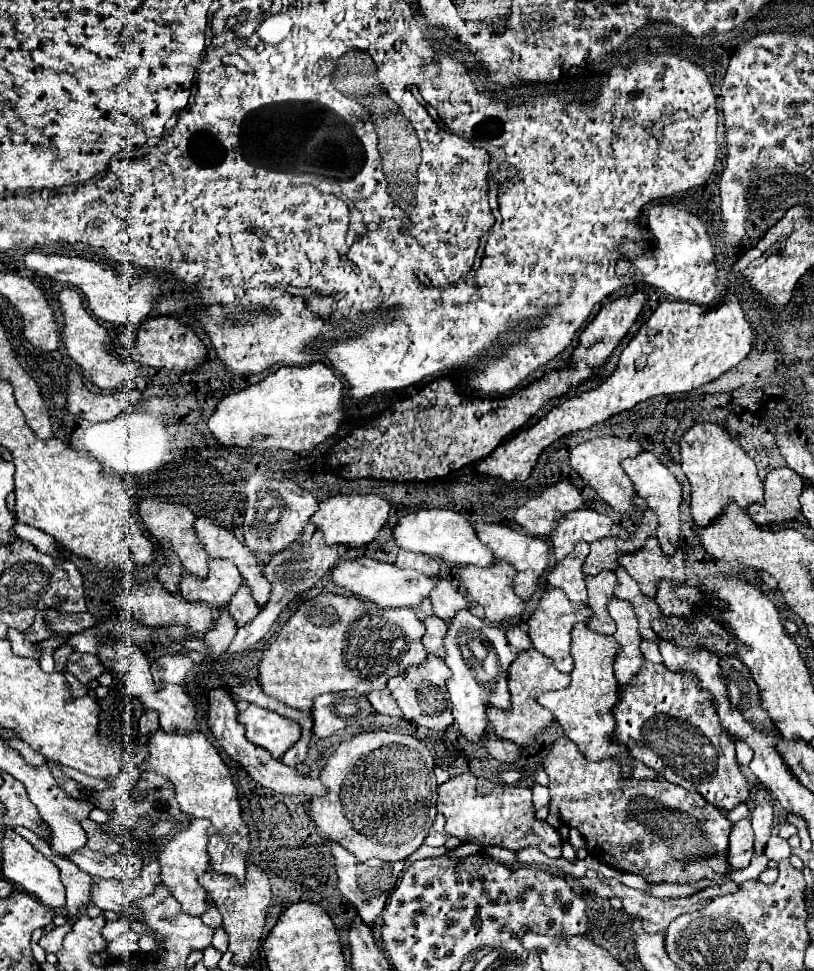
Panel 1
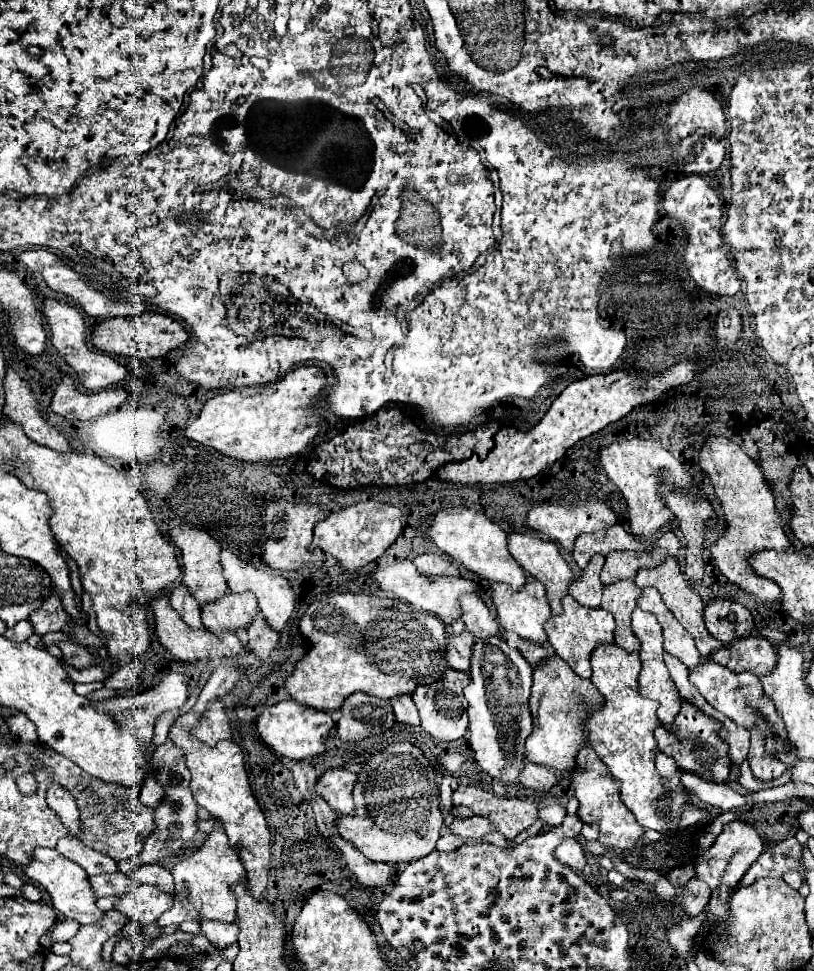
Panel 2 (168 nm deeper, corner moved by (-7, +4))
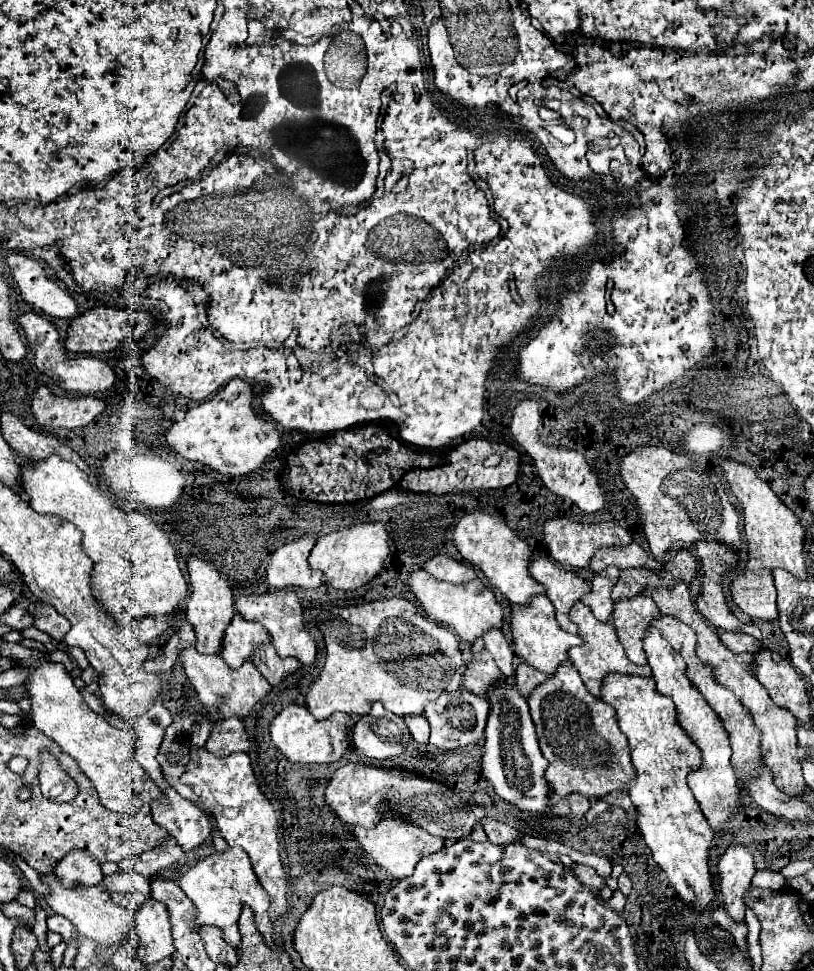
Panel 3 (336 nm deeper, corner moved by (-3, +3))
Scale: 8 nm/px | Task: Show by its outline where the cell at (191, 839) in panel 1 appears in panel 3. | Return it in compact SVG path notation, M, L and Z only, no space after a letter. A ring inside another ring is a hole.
M226 848L224 852L212 854L206 860L194 864L190 870L186 870L178 882L182 892L188 896L188 900L194 904L194 920L196 924L210 924L222 928L226 932L226 942L230 942L234 948L240 946L240 932L238 932L238 916L242 902L250 904L254 914L258 916L258 930L264 936L266 942L272 942L272 922L268 916L268 896L258 884L258 878L254 876L254 870L250 866L250 858L242 848Z

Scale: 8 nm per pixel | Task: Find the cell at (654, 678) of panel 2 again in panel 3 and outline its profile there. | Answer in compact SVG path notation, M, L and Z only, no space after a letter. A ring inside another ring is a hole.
M656 626L646 628L644 652L646 652L648 664L652 668L652 678L656 682L656 690L662 696L668 696L668 698L674 700L680 728L700 748L702 764L700 764L700 768L690 772L686 776L686 780L688 780L690 790L694 792L694 798L700 802L700 808L702 808L704 816L708 818L708 824L714 830L718 830L720 826L724 826L728 822L730 814L736 812L742 806L740 804L740 790L742 790L740 784L742 782L740 782L740 778L734 774L734 770L730 766L730 752L732 750L730 750L730 744L728 744L728 734L726 734L722 722L718 720L718 716L708 706L708 702L698 694L698 690L694 690L692 682L686 678L686 664L684 664L682 656L678 656L674 652L670 642L662 636L662 632Z

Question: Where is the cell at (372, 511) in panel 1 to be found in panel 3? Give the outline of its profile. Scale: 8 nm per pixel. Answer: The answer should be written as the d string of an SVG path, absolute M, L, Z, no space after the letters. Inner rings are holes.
M358 522L348 528L330 532L322 536L310 552L310 566L324 572L324 582L334 586L336 590L356 590L372 580L390 554L388 548L388 532L382 522Z

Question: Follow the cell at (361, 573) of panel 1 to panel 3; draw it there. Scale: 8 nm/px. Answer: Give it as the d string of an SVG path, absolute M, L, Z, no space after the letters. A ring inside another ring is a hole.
M414 570L414 572L408 572L406 586L408 586L410 594L418 600L418 604L422 606L424 614L430 620L434 620L434 622L442 624L444 628L456 632L466 642L474 642L488 628L500 628L502 626L502 608L496 602L494 594L478 578L464 582L464 584L450 584L450 582L442 582L442 580L432 578L424 570Z

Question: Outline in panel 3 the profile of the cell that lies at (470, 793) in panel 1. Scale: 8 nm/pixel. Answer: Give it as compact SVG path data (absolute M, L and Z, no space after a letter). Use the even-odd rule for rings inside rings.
M574 864L572 866L572 872L576 874L576 878L582 882L582 884L586 884L586 886L590 886L590 888L602 888L604 886L604 878L600 878L598 874L596 874L596 870L594 868L590 868L590 866L586 866L586 864Z

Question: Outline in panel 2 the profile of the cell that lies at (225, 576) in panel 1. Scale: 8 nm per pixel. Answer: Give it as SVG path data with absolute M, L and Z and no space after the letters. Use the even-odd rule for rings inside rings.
M226 591L220 601L202 607L202 623L220 637L224 631L246 631L258 613L258 601L252 593Z

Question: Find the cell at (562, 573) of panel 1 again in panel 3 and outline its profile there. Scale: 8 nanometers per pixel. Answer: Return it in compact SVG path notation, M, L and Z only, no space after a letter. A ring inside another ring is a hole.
M614 566L604 568L594 576L590 584L590 592L580 598L580 602L584 602L600 622L610 622L610 614L614 606L614 600L610 598L610 588L614 580L618 580L618 568Z

